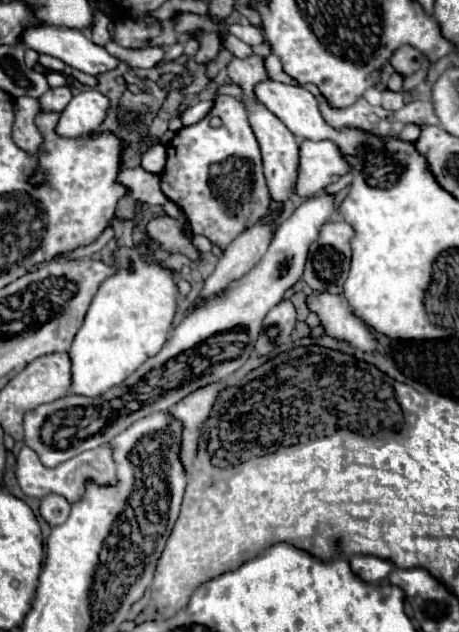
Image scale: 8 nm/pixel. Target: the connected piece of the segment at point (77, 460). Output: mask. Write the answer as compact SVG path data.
M22 446L22 450L16 456L16 478L18 478L18 484L20 484L20 488L26 496L44 498L44 496L56 492L56 494L62 494L68 502L74 504L82 498L86 480L94 480L98 484L114 484L116 482L116 466L112 462L112 450L108 446L100 446L96 450L82 452L74 458L70 458L68 462L62 462L56 468L46 468L38 460L34 450L30 450L28 446Z

